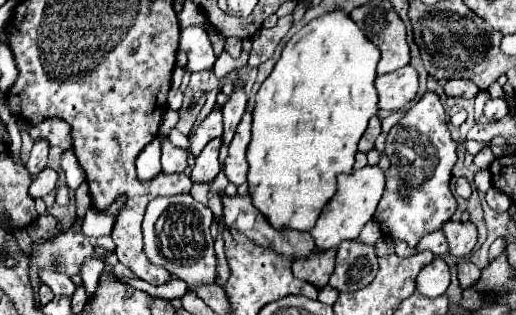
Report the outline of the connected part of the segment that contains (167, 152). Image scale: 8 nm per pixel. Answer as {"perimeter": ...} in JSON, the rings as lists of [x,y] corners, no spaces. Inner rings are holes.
{"perimeter":[[[158,135],[160,143],[162,143],[162,171],[164,173],[180,173],[188,167],[188,153],[180,147],[174,147],[168,137]]]}

